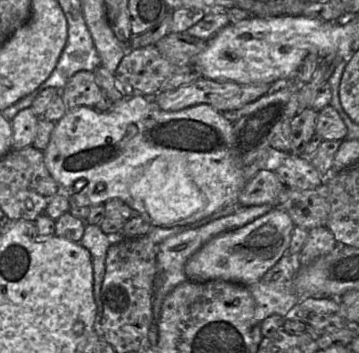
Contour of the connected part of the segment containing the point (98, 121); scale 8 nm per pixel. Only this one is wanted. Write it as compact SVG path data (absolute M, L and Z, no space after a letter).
M132 96L123 97L113 102L112 107L105 112L97 111L93 107L79 106L67 110L66 114L55 123L55 127L50 135L50 141L43 151L43 155L46 168L58 183L60 189L74 189L70 193L70 199L68 200L75 200L78 206L91 207L93 205L105 204L110 199L118 198L130 206L134 214L138 214L146 220L150 226L171 228L200 221L223 206L238 202L238 196L247 182L244 178L244 166L236 149L232 123L223 113L207 104L197 104L179 111L170 112L160 109L151 97Z

